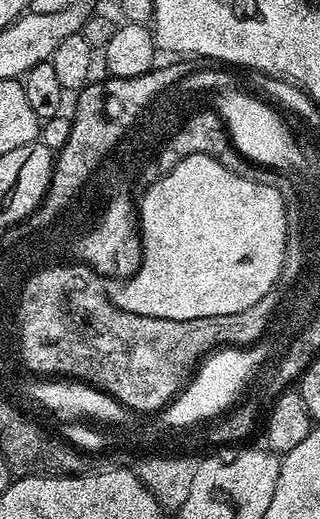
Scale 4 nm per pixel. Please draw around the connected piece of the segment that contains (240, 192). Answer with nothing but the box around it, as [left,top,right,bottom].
[124,154,285,320]

